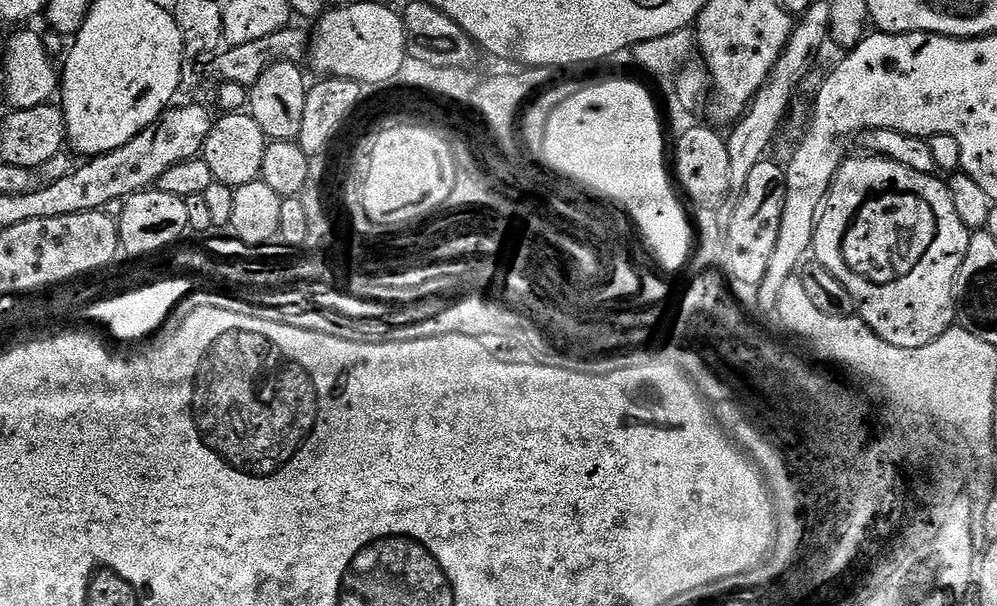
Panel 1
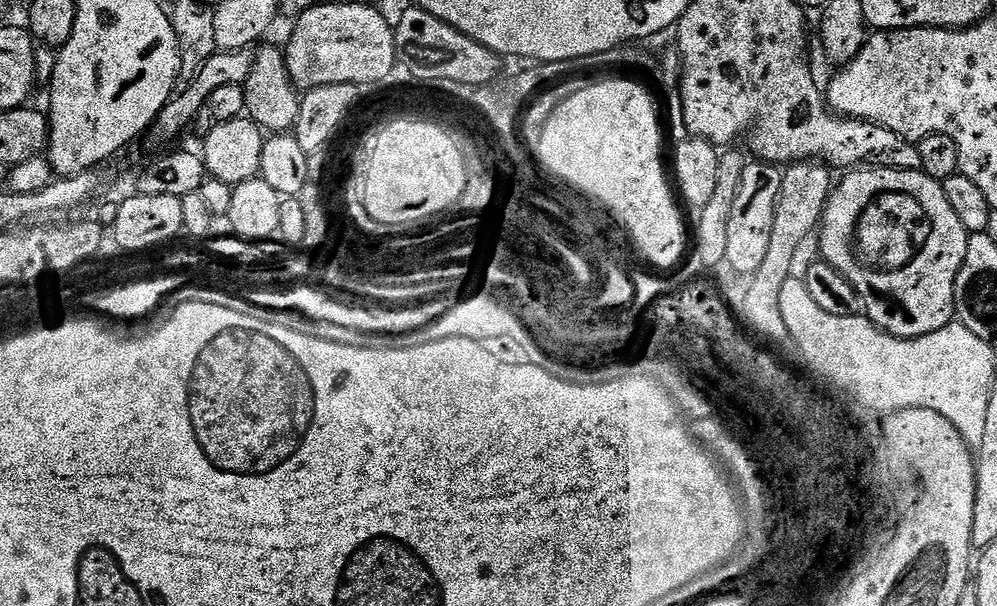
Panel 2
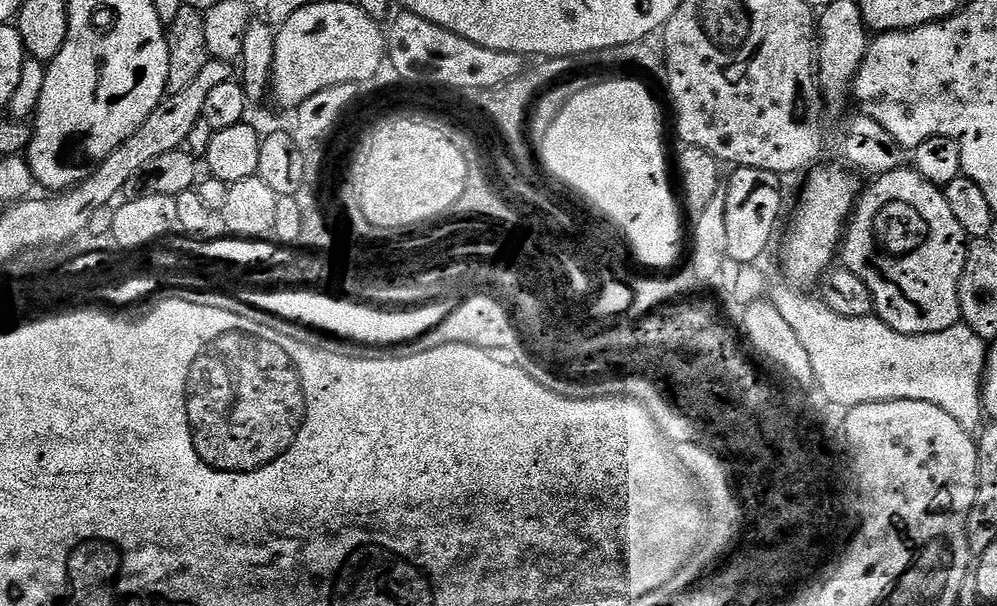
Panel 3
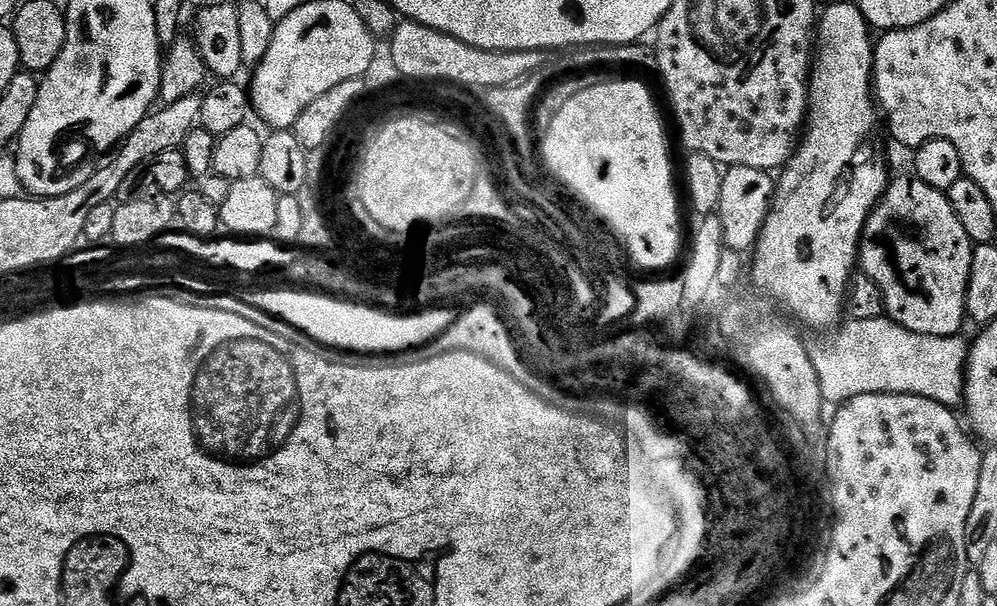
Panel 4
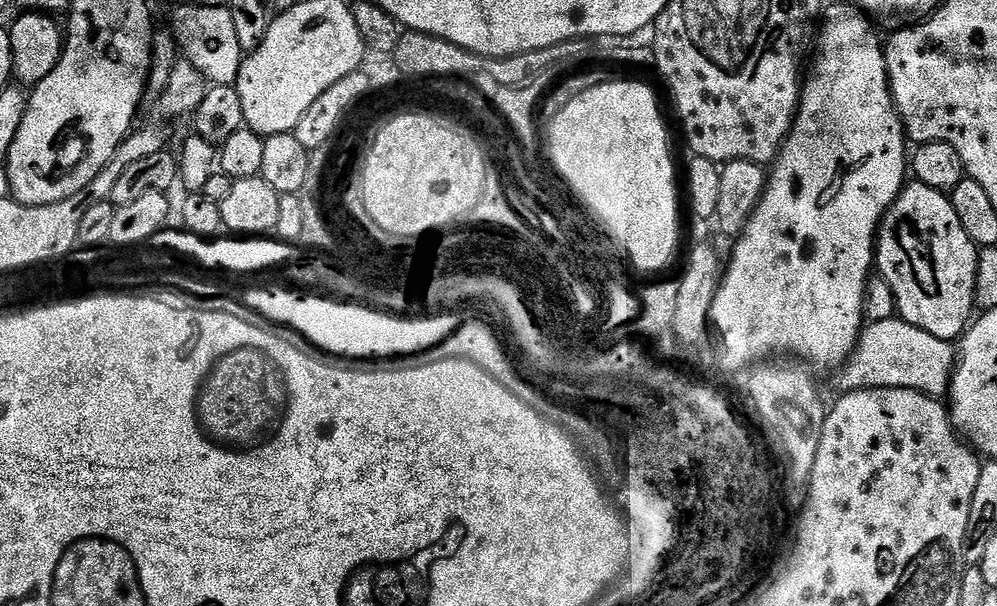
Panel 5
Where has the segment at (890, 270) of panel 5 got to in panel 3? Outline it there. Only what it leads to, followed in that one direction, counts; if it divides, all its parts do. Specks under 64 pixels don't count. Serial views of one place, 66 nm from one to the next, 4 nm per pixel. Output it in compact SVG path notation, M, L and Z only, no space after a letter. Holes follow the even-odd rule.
M911 167L899 168L890 174L882 174L871 181L872 185L865 187L862 192L862 199L857 203L847 225L842 241L842 264L843 267L850 269L866 286L872 295L872 307L875 315L889 324L895 332L901 332L907 336L921 336L922 334L934 334L947 328L953 328L955 324L961 323L960 318L960 279L962 270L966 266L966 254L970 238L958 226L958 218L950 210L950 205L946 203L943 191L937 185L931 184L922 174L918 174Z

